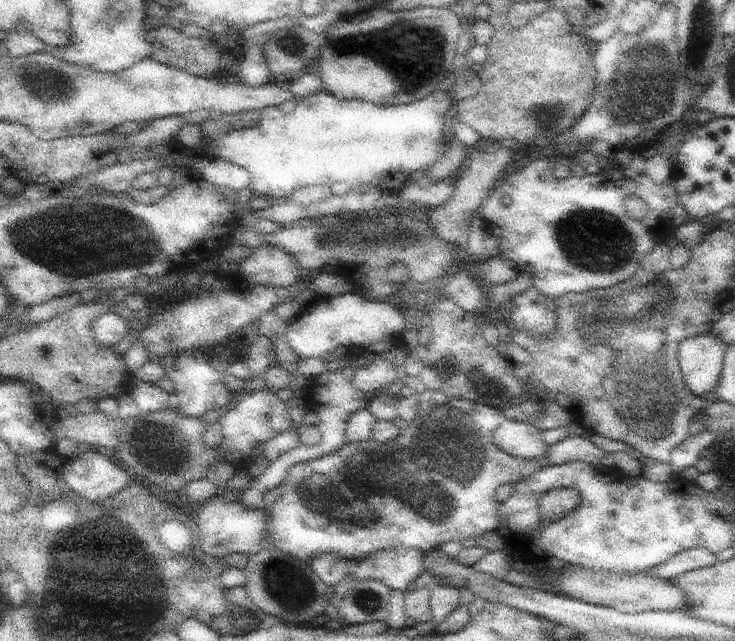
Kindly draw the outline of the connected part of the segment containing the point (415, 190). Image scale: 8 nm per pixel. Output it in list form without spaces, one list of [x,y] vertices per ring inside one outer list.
[[[440,180],[439,182],[432,182],[429,186],[420,187],[418,183],[409,181],[400,196],[416,202],[418,206],[426,206],[426,208],[436,209],[438,206],[444,205],[455,194],[456,185],[453,180]]]

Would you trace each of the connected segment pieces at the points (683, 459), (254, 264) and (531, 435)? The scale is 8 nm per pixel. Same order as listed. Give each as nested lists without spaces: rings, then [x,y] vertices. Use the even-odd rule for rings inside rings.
[[[704,430],[698,436],[690,436],[685,442],[676,446],[670,454],[669,464],[672,466],[672,471],[679,475],[689,467],[697,467],[702,452],[714,444],[716,434],[716,432]]]
[[[262,244],[242,262],[239,272],[250,284],[292,287],[300,283],[300,270],[300,264],[292,254],[278,246]]]
[[[503,418],[494,430],[493,438],[502,452],[522,460],[542,460],[550,452],[541,429],[536,428],[533,422]]]

